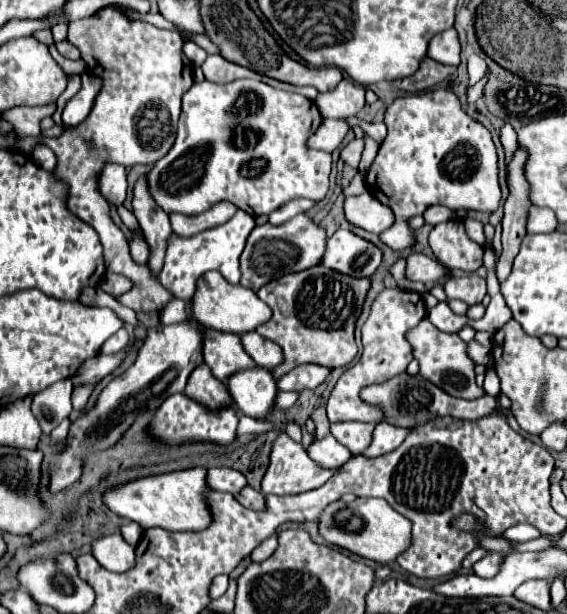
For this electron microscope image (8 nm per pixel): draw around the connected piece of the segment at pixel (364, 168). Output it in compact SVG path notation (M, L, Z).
M364 136L364 140L366 140L366 148L364 148L364 154L362 154L362 160L360 160L360 166L358 166L362 176L366 176L366 172L370 170L372 162L374 162L374 158L376 158L378 146L380 146L380 144L376 144L372 138L368 138L368 136Z

